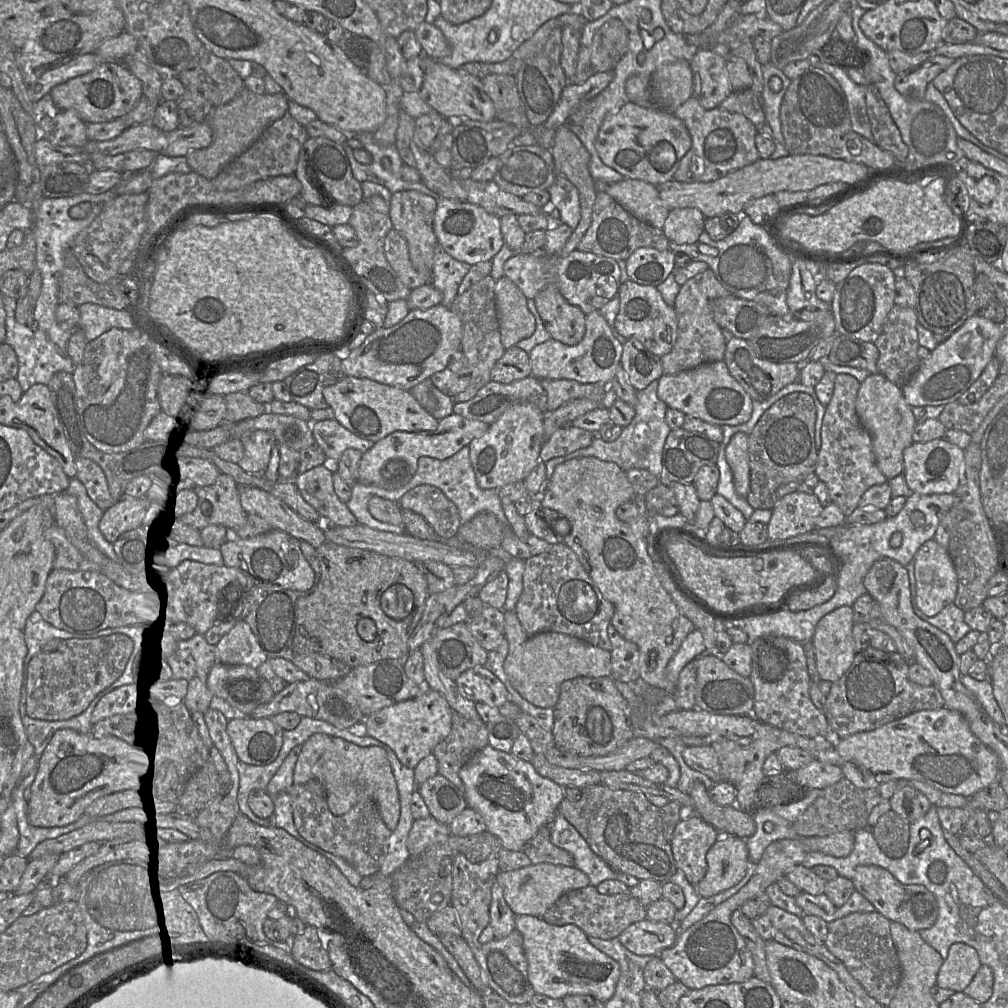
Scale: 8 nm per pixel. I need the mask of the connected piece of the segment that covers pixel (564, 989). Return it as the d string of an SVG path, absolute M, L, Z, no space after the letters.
M518 915L515 929L523 938L528 979L535 994L561 1000L568 995L590 995L603 1003L612 998L620 977L620 966L592 946L577 926L554 926L546 923L542 917Z

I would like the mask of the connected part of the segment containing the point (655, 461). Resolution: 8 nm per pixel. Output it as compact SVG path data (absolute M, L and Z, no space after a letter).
M658 380L652 381L645 389L637 392L635 417L623 428L621 435L613 442L605 442L598 435L590 446L574 451L562 457L555 457L547 462L546 479L549 479L554 468L566 461L579 457L595 457L603 461L614 462L624 471L630 469L645 469L659 477L662 471L662 452L666 438L672 430L666 422L665 414L668 406L657 395Z

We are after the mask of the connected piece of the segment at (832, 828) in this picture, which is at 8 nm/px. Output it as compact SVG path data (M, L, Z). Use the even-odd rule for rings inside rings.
M844 777L835 784L823 788L814 802L792 823L792 828L799 836L827 836L844 830L856 831L866 828L872 809L881 801L889 800L897 789L907 785L923 793L932 805L943 794L942 791L917 780L890 780L874 788L862 789Z

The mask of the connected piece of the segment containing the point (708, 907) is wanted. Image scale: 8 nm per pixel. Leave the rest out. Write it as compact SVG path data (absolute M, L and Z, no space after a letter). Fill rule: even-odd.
M748 859L748 865L744 877L731 888L719 892L713 896L707 898L699 898L699 901L692 909L692 911L680 922L675 924L676 938L679 933L690 927L695 922L702 919L708 914L714 907L721 904L734 894L736 894L752 877L757 863L753 863Z

